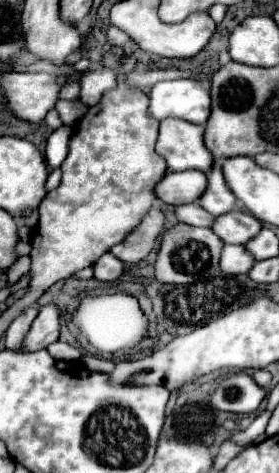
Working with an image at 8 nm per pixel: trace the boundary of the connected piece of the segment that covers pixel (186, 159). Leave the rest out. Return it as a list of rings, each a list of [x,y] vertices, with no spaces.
[[[181,119],[163,121],[155,149],[165,157],[169,171],[183,167],[209,173],[213,169],[213,155],[203,145],[203,125],[189,125]]]

